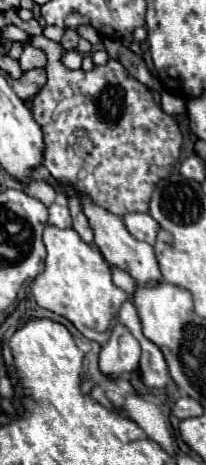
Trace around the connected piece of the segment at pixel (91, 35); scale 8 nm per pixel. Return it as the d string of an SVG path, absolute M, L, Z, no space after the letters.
M81 25L81 27L77 27L77 33L81 37L85 37L91 45L97 45L101 41L101 37L99 37L99 33L97 33L97 29L93 25Z

